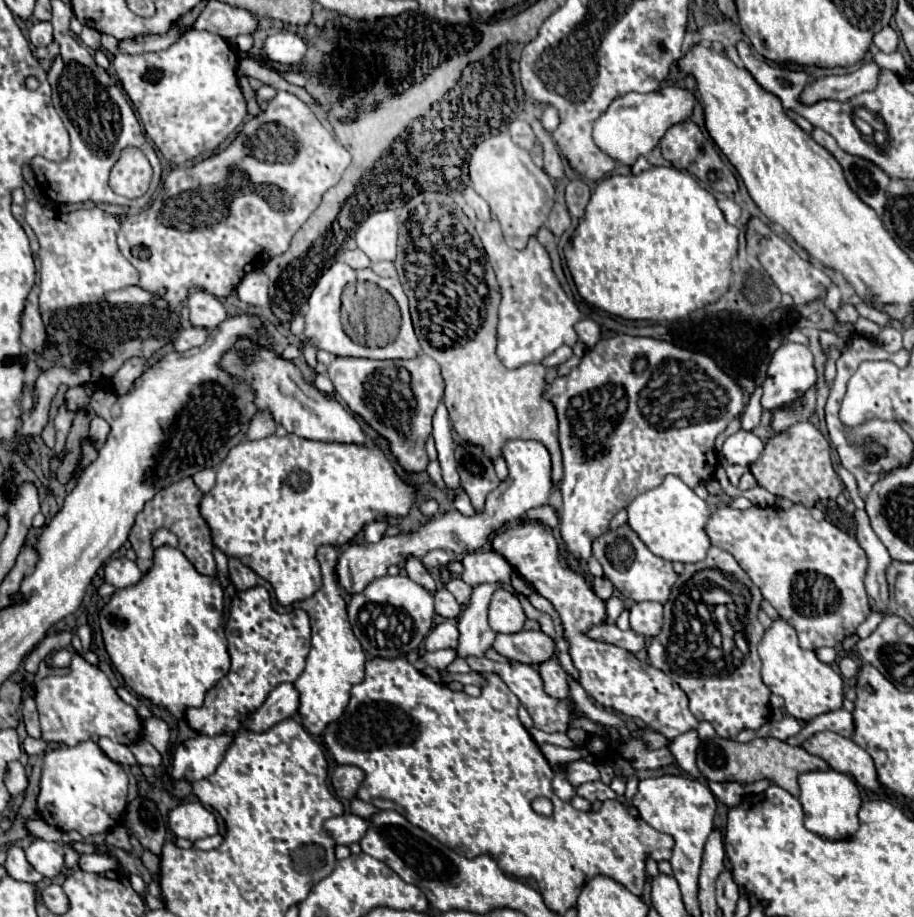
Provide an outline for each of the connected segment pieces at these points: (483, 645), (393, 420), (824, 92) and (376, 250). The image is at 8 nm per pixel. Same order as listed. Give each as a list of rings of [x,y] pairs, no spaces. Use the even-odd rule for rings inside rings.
[[[479,584],[473,588],[471,600],[457,618],[459,628],[459,658],[483,656],[495,640],[495,632],[487,624],[487,608],[491,594],[497,590],[495,584]]]
[[[421,354],[413,360],[367,360],[367,358],[335,358],[327,370],[345,404],[365,418],[365,422],[385,436],[397,462],[409,472],[427,468],[425,440],[431,434],[433,412],[443,398],[443,380],[433,358]]]
[[[869,62],[855,72],[849,72],[843,76],[827,76],[827,78],[807,86],[805,92],[801,94],[801,102],[813,104],[823,98],[835,98],[841,102],[849,100],[861,92],[875,90],[875,86],[879,84],[881,72],[883,72],[883,68],[879,64]]]
[[[393,210],[371,214],[357,230],[357,246],[371,262],[395,260],[397,254],[397,216]]]

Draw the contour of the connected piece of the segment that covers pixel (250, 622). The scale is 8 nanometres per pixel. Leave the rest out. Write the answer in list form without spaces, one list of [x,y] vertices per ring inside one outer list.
[[[263,586],[235,594],[229,608],[225,636],[231,656],[229,672],[207,692],[201,708],[187,708],[185,712],[189,726],[209,736],[227,730],[239,730],[239,720],[245,718],[247,712],[261,706],[275,686],[283,682],[295,682],[295,678],[299,678],[299,674],[303,672],[311,648],[311,628],[307,612],[293,610],[287,614],[277,614],[271,608],[269,592]]]

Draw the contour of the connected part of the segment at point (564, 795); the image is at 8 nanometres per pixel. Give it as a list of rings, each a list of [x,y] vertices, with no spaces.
[[[555,774],[555,778],[553,778],[553,792],[555,792],[561,800],[571,800],[571,796],[575,794],[563,774]]]

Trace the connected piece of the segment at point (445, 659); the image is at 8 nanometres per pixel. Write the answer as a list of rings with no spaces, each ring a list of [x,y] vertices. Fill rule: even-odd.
[[[435,650],[435,652],[425,652],[417,662],[415,668],[417,670],[425,670],[425,668],[447,668],[453,660],[457,658],[455,650]]]

